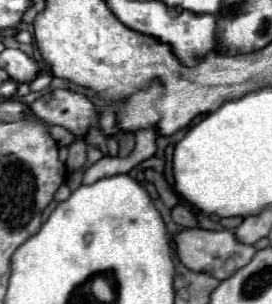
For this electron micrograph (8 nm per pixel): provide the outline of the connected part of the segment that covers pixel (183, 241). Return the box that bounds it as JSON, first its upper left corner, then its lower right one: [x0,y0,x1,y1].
[174,228,256,280]

